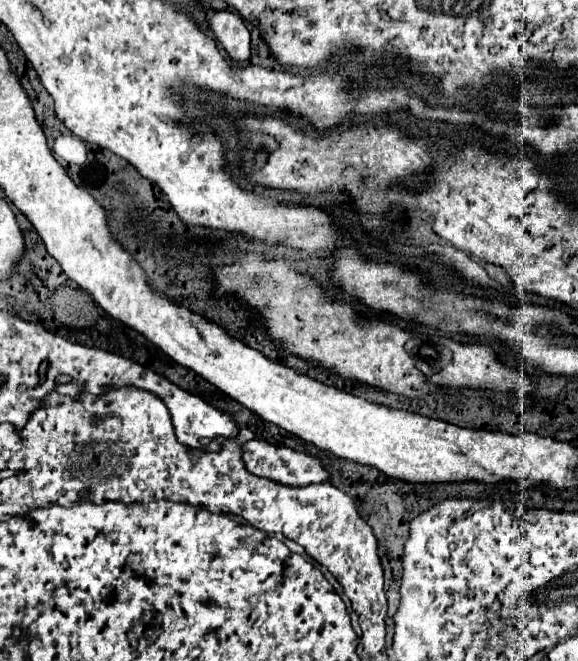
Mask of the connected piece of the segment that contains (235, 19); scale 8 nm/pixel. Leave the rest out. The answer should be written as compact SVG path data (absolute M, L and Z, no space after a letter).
M209 12L209 26L213 28L217 40L227 50L233 60L249 58L249 30L245 28L239 14L233 12Z

